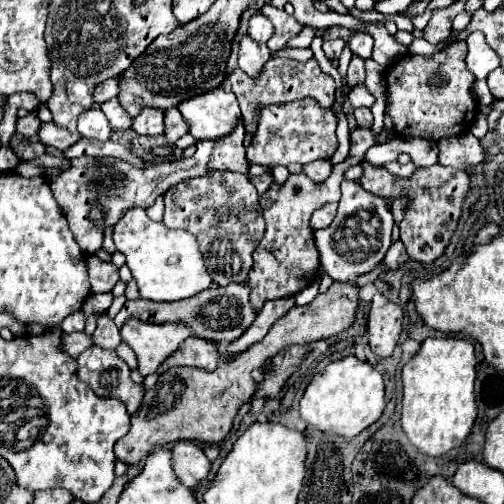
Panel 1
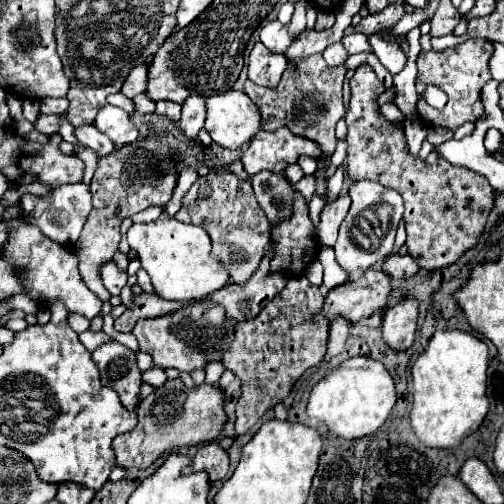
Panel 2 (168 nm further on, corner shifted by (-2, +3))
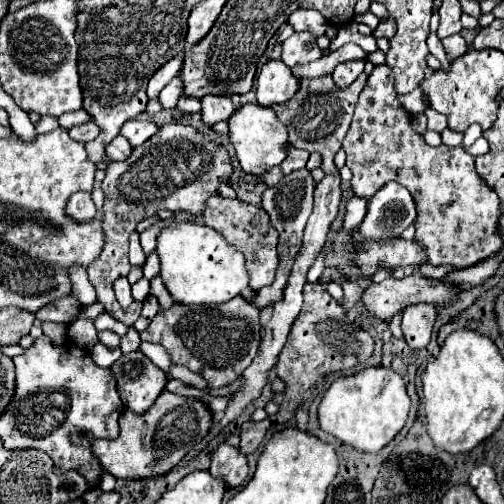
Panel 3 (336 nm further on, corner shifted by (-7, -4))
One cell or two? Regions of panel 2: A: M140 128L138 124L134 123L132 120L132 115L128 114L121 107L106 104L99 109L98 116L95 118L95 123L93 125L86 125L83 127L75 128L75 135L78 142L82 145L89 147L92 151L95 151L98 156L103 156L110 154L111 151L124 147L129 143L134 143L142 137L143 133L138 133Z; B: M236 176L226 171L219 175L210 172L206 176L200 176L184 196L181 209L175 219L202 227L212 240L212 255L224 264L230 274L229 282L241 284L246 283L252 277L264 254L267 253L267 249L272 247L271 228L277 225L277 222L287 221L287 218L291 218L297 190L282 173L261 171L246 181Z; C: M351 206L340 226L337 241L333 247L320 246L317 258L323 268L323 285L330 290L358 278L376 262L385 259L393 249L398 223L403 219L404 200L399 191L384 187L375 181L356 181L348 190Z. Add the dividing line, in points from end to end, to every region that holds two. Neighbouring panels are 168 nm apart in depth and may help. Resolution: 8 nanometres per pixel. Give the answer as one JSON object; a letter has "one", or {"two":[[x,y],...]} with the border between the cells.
{"A":{"two":[[93,123],[109,138],[115,148]]},"B":{"two":[[250,179],[249,183],[255,199],[271,227]]},"C":{"two":[[333,247],[335,259],[347,272],[349,279]]}}

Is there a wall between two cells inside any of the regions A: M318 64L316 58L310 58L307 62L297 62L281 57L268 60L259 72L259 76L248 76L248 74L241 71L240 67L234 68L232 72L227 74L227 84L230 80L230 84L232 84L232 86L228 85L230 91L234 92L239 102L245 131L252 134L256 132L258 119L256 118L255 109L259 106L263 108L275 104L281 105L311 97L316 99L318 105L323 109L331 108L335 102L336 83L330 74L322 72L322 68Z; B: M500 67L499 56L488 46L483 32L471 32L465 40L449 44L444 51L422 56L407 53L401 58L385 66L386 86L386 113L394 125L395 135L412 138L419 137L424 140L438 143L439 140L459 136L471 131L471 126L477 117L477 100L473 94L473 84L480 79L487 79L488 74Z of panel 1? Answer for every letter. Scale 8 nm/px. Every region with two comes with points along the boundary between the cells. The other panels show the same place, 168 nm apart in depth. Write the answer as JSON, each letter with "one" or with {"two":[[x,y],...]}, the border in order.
{"A":"one","B":{"two":[[465,40],[465,64],[467,69],[477,79]]}}

